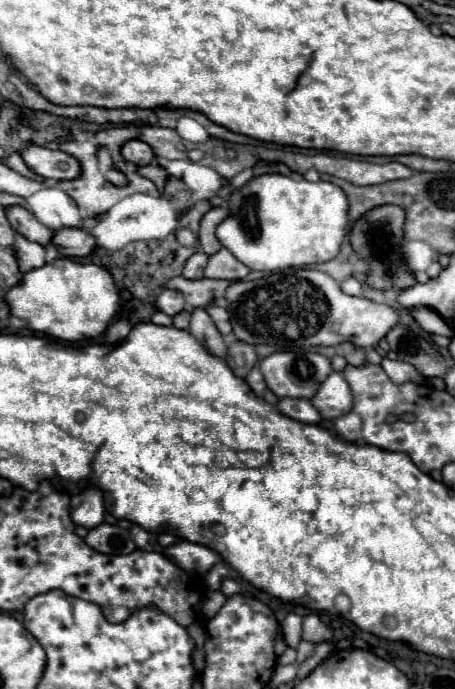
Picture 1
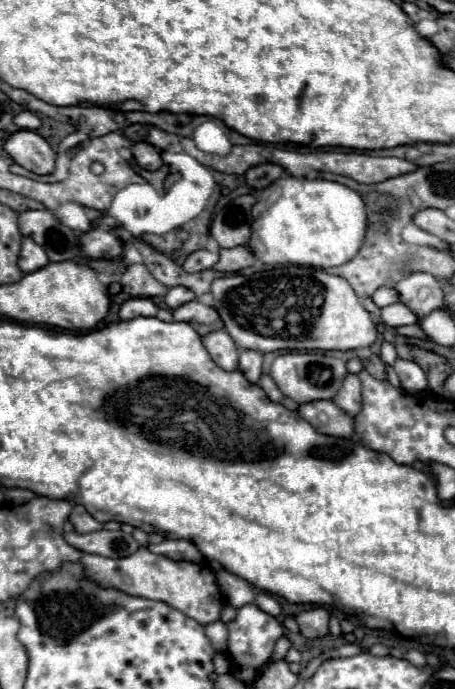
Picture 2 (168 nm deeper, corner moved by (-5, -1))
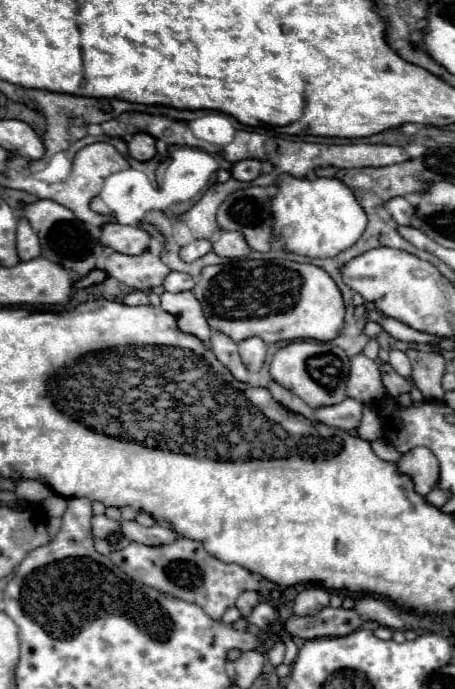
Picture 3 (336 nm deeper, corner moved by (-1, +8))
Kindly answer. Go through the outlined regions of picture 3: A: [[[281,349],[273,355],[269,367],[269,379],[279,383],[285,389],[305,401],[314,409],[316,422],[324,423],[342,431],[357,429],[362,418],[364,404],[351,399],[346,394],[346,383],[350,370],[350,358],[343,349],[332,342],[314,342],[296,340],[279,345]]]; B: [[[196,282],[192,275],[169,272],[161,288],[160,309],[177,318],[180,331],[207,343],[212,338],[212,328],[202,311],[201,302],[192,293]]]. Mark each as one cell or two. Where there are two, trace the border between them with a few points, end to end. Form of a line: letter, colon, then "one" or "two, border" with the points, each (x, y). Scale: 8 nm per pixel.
A: two, border (347, 397), (334, 404), (317, 406), (314, 409)
B: two, border (191, 290), (180, 290), (177, 292), (161, 291)

